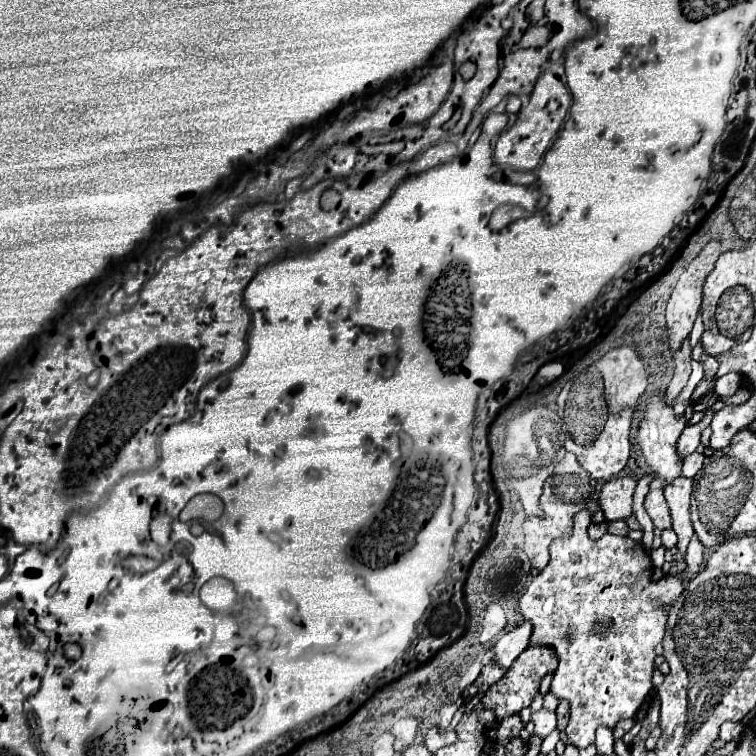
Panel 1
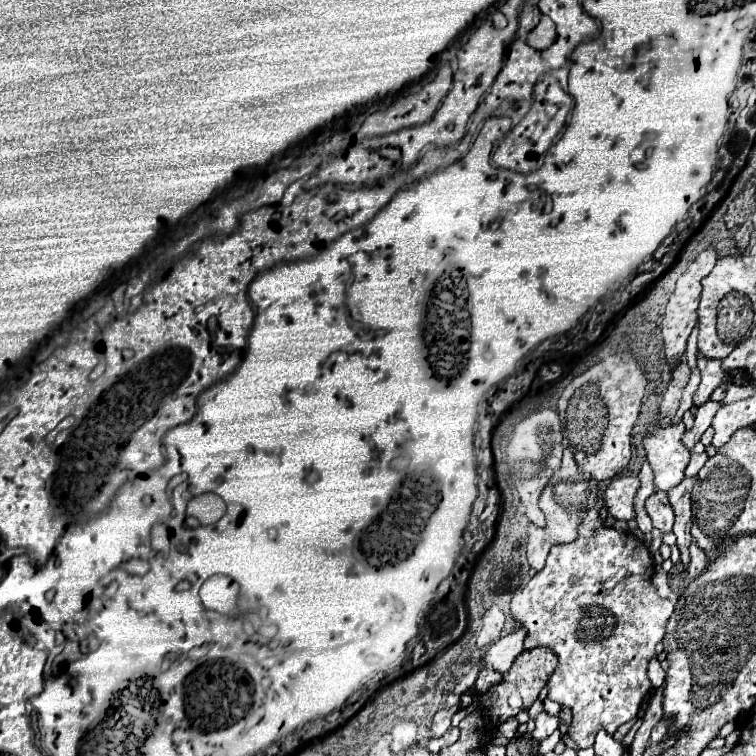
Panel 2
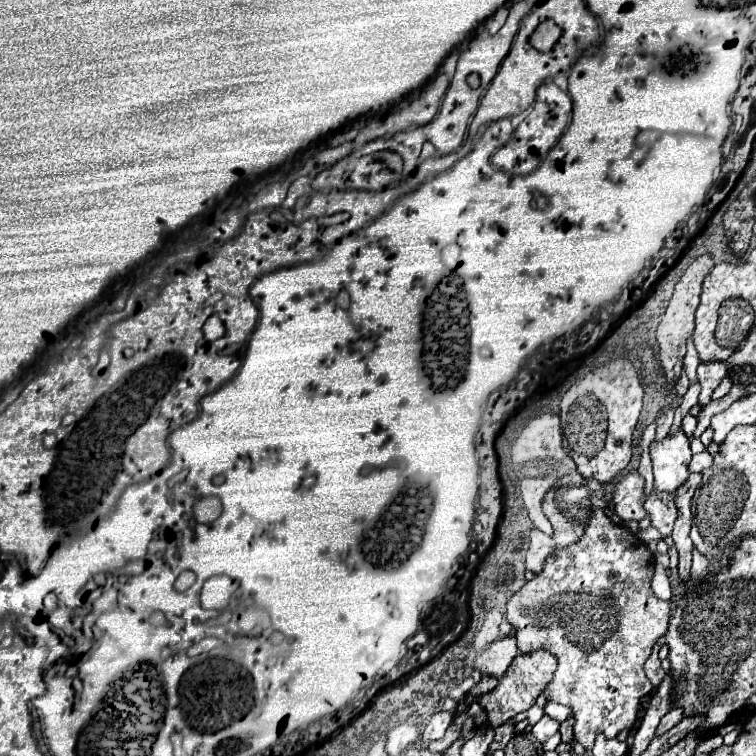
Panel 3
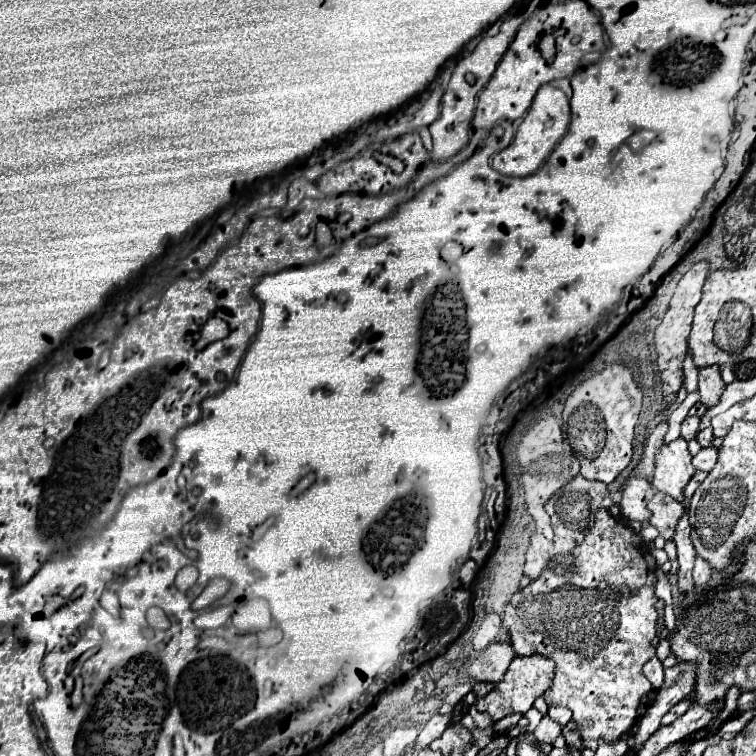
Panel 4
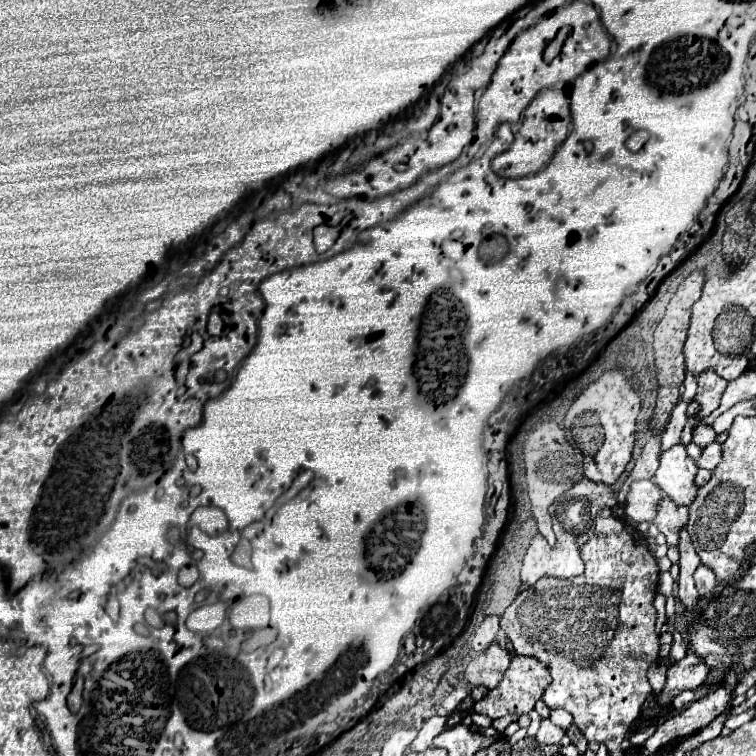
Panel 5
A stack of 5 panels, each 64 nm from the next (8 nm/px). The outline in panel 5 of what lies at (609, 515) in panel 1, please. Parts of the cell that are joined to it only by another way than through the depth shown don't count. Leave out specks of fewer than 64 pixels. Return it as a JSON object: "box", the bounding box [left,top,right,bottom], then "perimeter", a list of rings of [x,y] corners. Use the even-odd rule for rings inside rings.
{"box":[624,480,662,522],"perimeter":[[[636,480],[630,484],[624,512],[634,522],[652,522],[656,516],[656,504],[662,498],[662,490],[652,480]]]}

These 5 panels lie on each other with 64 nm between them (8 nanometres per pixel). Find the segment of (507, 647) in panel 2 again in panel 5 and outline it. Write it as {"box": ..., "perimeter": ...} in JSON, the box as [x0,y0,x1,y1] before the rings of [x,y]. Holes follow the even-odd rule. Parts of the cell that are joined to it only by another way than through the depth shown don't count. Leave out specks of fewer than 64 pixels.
{"box":[464,644,510,688],"perimeter":[[[490,644],[484,652],[476,654],[470,664],[466,666],[466,672],[464,672],[464,680],[470,684],[470,686],[486,686],[486,688],[494,688],[508,664],[510,664],[510,652],[506,648],[502,648],[500,644]]]}

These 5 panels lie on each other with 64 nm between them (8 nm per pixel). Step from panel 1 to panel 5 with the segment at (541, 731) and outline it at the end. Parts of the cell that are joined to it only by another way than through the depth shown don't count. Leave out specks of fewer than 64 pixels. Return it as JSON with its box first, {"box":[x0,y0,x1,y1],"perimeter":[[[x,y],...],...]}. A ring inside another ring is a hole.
{"box":[536,720,564,744],"perimeter":[[[542,720],[540,728],[538,728],[538,734],[536,734],[536,740],[540,744],[560,744],[560,738],[564,736],[564,730],[556,724],[552,724],[550,720]]]}

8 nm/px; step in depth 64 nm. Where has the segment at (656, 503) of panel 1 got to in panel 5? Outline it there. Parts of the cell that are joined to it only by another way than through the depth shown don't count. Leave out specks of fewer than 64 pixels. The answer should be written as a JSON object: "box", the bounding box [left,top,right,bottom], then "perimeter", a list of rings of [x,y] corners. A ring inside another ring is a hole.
{"box":[652,496,688,546],"perimeter":[[[664,496],[658,504],[658,514],[652,522],[666,536],[668,544],[676,546],[678,544],[678,532],[688,522],[688,508],[686,506],[676,506],[668,496]]]}

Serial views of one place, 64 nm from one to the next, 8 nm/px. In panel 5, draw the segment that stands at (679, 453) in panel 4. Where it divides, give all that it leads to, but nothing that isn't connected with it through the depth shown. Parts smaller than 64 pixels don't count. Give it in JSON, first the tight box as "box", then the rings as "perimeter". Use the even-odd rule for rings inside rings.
{"box":[654,444,698,506],"perimeter":[[[676,444],[660,454],[660,468],[656,470],[654,482],[666,492],[678,506],[690,506],[698,488],[694,486],[698,466],[686,454],[684,444]]]}

